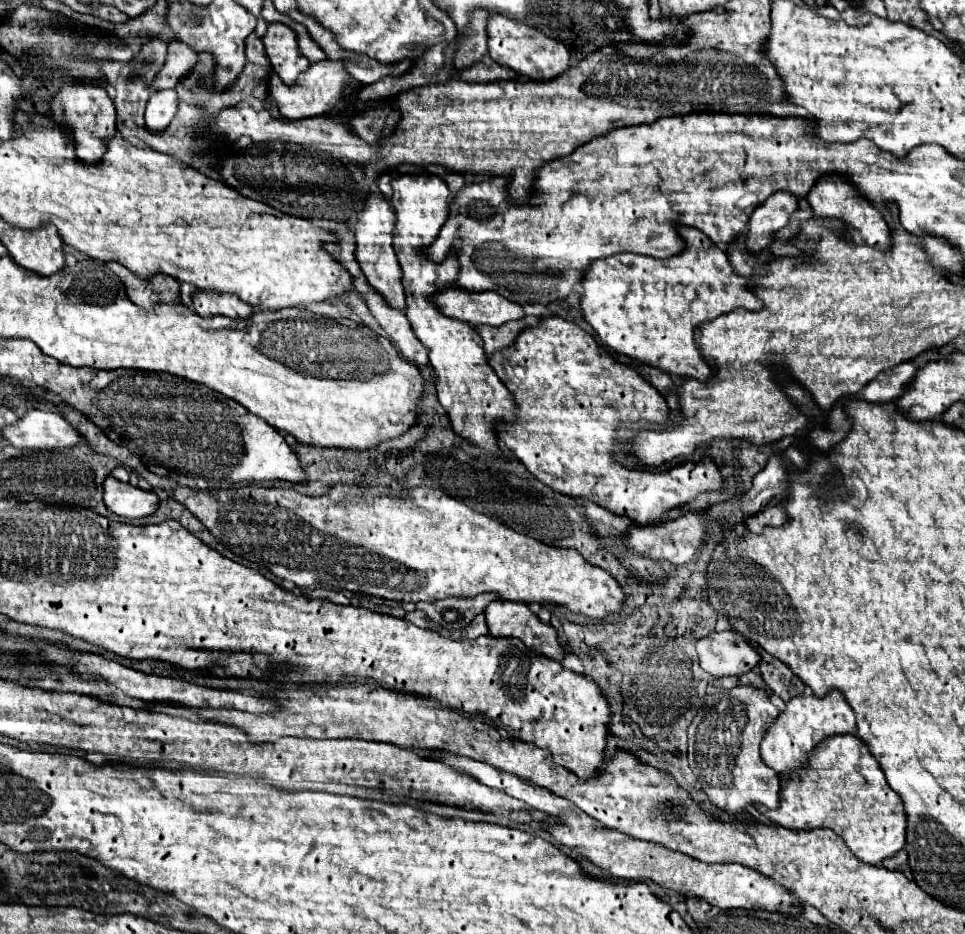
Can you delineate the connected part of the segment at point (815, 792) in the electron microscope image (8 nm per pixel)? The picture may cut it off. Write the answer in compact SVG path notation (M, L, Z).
M826 737L810 751L806 767L784 773L780 779L780 807L770 811L756 805L756 809L770 821L788 829L832 829L846 841L860 861L870 865L878 865L882 859L896 855L904 847L906 815L900 795L888 787L878 761L858 737Z

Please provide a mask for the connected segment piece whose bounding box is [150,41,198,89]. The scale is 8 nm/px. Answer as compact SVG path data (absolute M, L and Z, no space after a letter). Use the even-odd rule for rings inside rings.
M170 41L166 63L164 63L162 71L154 77L150 87L152 89L172 89L172 87L176 87L180 77L194 69L196 59L198 59L198 55L192 53L190 47L186 47L184 43L178 43L178 41Z

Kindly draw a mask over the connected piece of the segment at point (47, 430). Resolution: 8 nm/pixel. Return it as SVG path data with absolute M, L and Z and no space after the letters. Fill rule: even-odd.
M28 409L22 419L2 429L2 437L16 449L60 449L82 441L62 415L42 409Z

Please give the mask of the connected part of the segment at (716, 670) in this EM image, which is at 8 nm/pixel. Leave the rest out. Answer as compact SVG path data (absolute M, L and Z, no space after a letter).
M714 631L698 641L696 651L700 655L700 667L714 677L742 675L760 663L760 653L736 631Z

